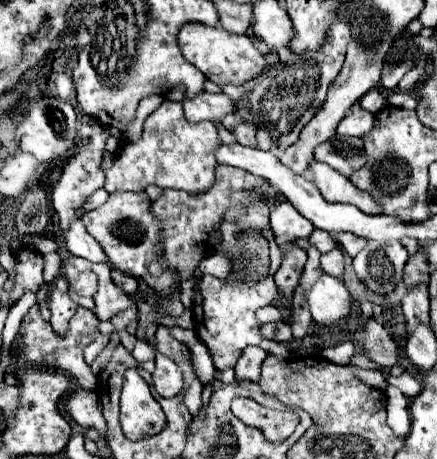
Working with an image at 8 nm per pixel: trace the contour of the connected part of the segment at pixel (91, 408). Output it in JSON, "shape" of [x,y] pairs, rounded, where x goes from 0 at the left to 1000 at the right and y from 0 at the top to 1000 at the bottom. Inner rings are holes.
{"shape":[[[162,850],[149,876],[149,893],[162,902],[162,911],[190,928],[190,932],[222,932],[231,946],[245,941],[245,919],[231,902],[227,863],[217,854],[199,850]]]}

